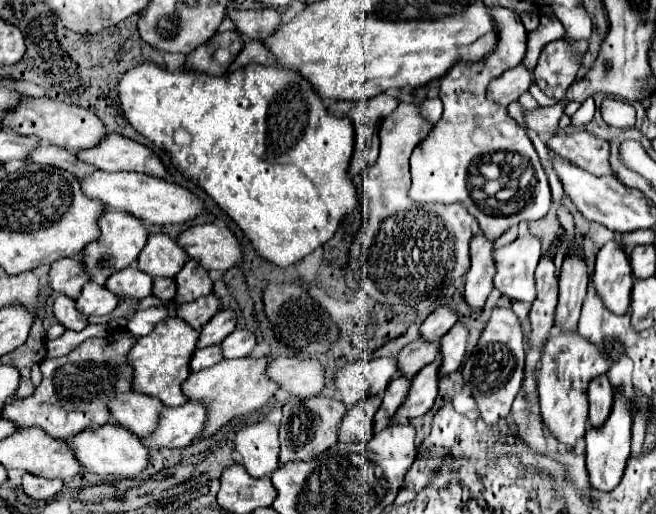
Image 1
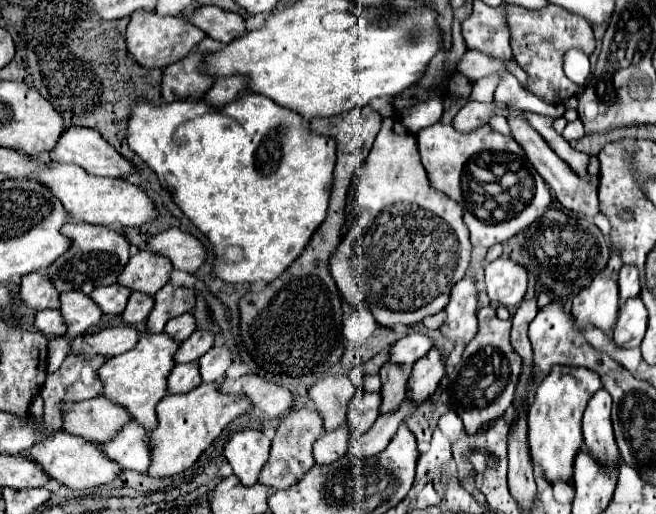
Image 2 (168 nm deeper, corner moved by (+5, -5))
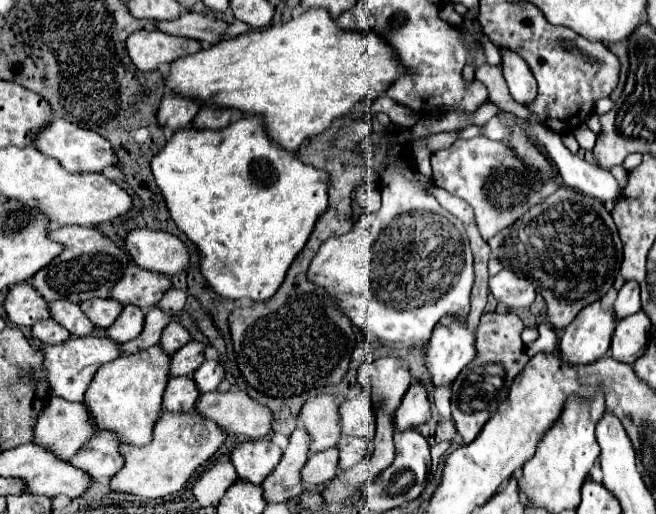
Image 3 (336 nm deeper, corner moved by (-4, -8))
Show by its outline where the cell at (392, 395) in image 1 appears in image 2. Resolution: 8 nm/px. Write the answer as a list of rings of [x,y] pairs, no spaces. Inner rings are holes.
[[[381,391],[357,393],[355,399],[349,403],[349,413],[347,413],[347,423],[351,427],[351,433],[365,433],[367,429],[371,429],[371,425],[379,417],[379,405],[381,405]]]

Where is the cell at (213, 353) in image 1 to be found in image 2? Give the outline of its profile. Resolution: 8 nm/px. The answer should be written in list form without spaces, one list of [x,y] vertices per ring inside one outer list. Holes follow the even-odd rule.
[[[177,363],[167,379],[169,393],[187,393],[195,389],[199,383],[201,383],[201,377],[199,377],[197,363]]]

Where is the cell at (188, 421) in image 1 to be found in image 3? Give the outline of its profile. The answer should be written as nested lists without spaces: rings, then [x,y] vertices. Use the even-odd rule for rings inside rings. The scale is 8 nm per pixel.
[[[100,432],[98,436],[92,436],[92,440],[88,440],[88,444],[84,444],[76,456],[72,456],[70,464],[86,472],[92,482],[112,478],[124,466],[118,446],[120,440],[112,436],[112,432]]]

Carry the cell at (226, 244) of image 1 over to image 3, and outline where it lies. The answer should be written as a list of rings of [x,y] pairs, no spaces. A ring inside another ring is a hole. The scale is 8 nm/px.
[[[134,228],[124,238],[134,262],[150,272],[174,276],[188,266],[188,250],[182,240],[168,232]]]

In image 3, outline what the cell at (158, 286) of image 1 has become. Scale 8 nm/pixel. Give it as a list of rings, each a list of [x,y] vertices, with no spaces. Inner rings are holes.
[[[124,306],[122,314],[116,318],[116,322],[106,330],[106,336],[110,340],[116,340],[116,344],[124,344],[132,338],[136,338],[144,328],[144,314],[136,306]]]

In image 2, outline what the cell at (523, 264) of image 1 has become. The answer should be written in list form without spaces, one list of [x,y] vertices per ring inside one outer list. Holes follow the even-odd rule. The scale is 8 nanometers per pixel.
[[[501,255],[485,265],[485,285],[491,301],[517,307],[527,291],[527,269],[509,255]]]

